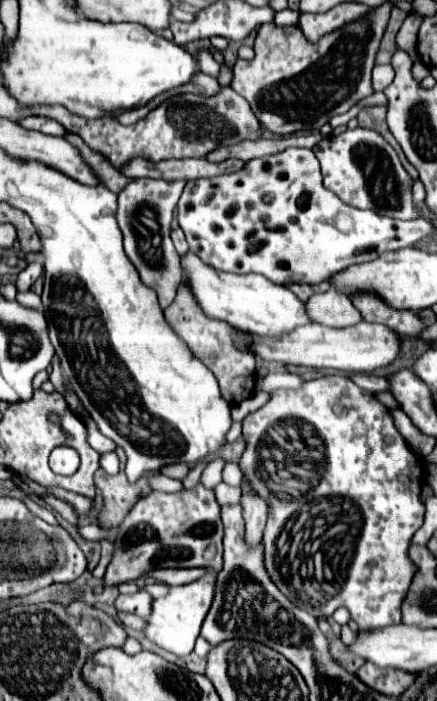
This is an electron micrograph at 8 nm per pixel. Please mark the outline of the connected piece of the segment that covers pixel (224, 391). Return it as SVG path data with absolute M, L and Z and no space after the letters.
M183 279L177 297L171 303L171 307L165 309L165 321L171 325L171 329L187 343L191 353L217 377L221 395L229 401L229 405L235 405L235 401L243 401L253 395L255 391L255 355L247 347L239 347L233 339L233 327L229 327L225 321L207 319L201 311L199 303L193 297L193 291L189 287L189 281Z

